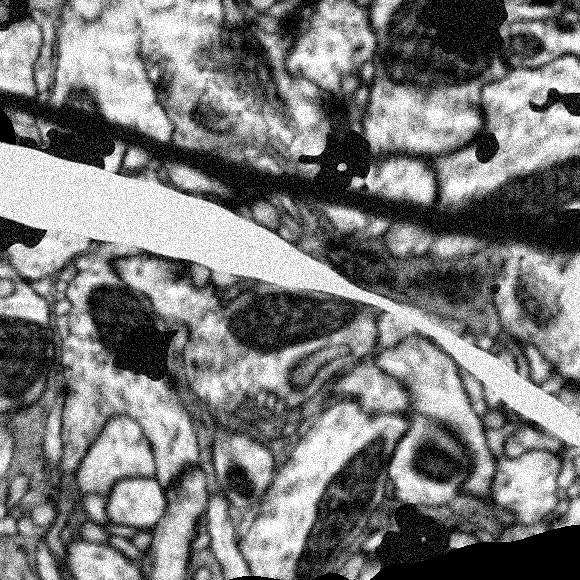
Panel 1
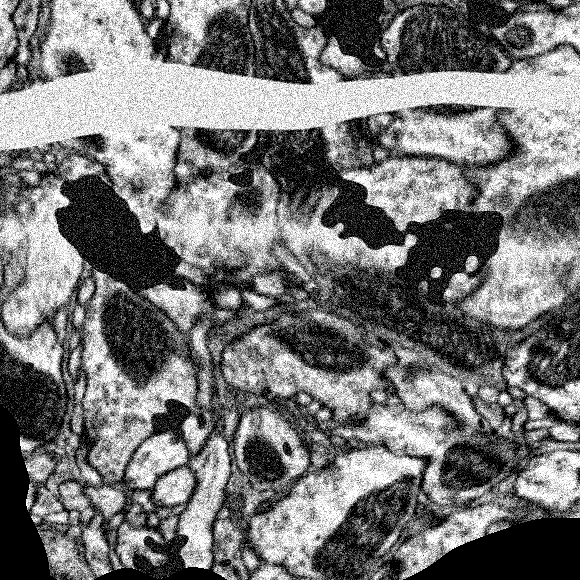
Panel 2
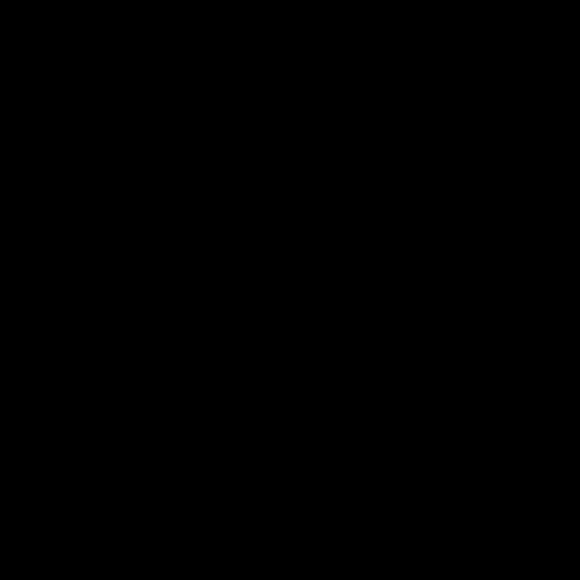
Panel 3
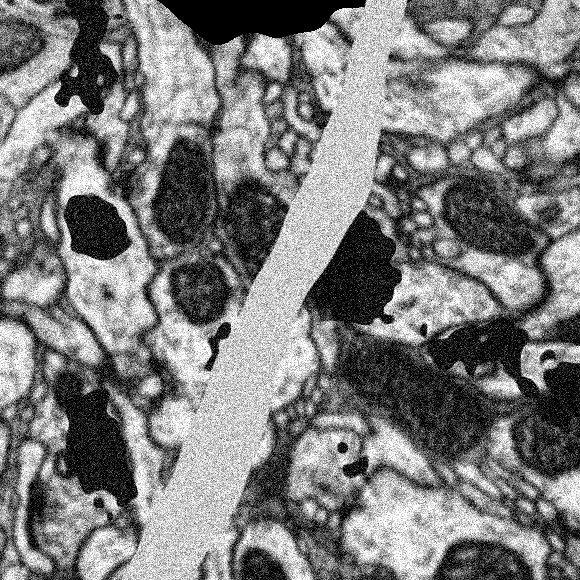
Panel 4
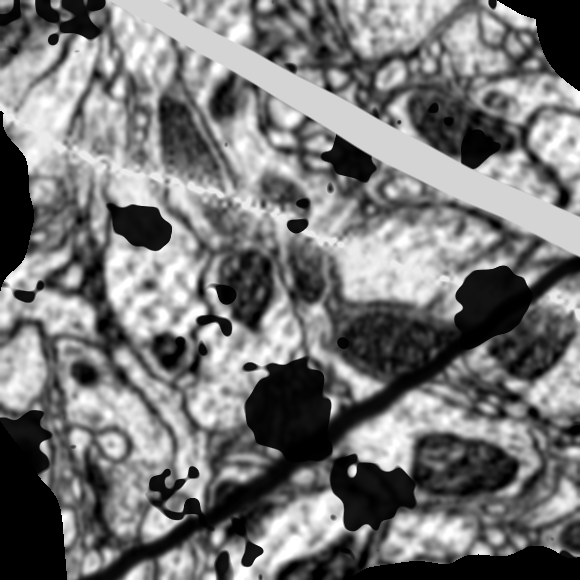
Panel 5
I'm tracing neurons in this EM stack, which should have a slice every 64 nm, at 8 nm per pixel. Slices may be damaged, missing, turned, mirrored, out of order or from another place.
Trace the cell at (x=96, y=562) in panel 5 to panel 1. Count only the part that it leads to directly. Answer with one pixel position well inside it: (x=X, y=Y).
(x=17, y=490)

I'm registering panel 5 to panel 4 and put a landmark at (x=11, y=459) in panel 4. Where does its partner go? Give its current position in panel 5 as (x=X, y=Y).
(x=58, y=447)

